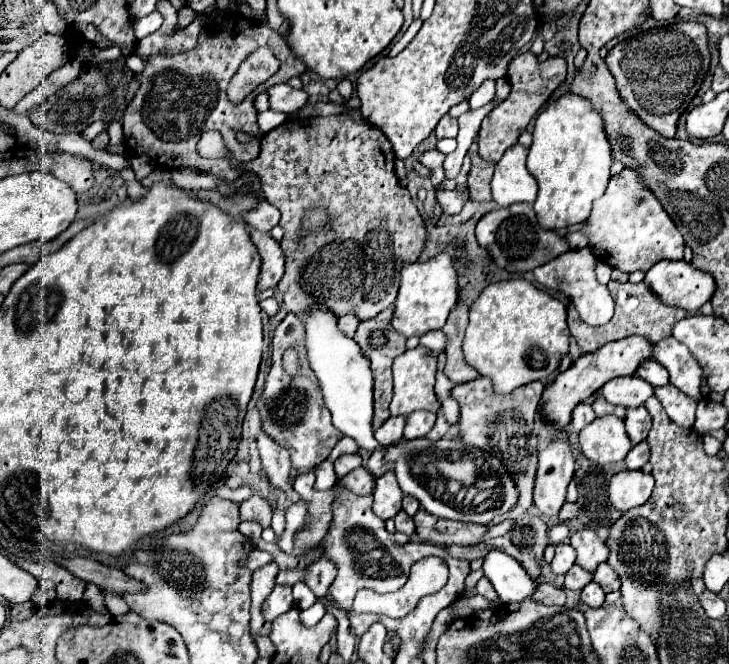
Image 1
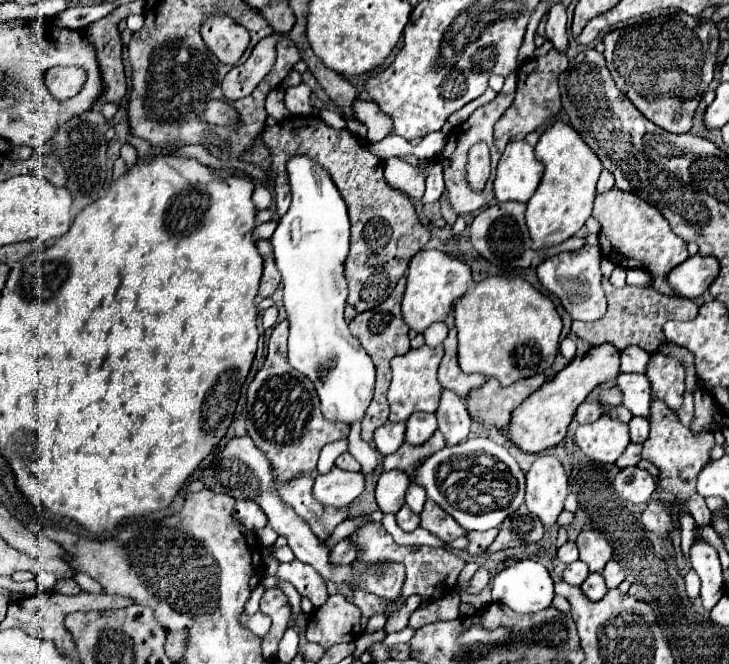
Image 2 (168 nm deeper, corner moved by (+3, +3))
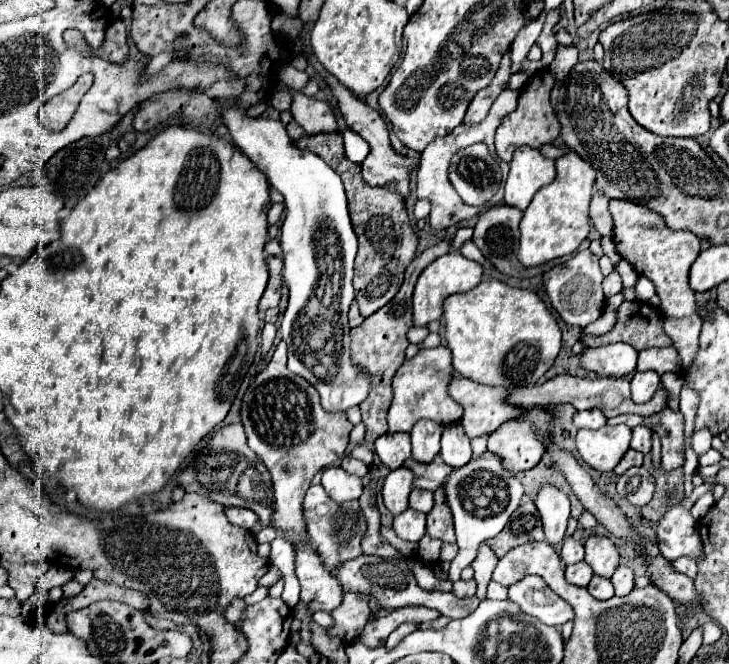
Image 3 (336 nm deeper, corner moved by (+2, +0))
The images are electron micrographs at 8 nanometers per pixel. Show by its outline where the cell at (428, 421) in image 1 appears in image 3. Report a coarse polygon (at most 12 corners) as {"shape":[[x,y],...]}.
{"shape":[[422,419],[412,429],[412,459],[432,463],[442,425]]}

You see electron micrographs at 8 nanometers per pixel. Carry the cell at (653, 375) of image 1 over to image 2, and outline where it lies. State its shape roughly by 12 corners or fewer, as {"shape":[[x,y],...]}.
{"shape":[[637,346],[621,350],[621,372],[645,374],[649,352]]}

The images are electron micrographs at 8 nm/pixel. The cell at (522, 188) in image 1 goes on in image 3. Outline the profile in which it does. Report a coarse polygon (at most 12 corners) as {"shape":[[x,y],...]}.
{"shape":[[518,147],[504,187],[506,205],[526,209],[552,183],[556,161]]}

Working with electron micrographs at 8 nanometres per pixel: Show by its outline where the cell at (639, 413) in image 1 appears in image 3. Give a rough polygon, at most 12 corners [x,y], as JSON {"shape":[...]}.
{"shape":[[634,427],[632,449],[646,455],[652,449],[652,429]]}

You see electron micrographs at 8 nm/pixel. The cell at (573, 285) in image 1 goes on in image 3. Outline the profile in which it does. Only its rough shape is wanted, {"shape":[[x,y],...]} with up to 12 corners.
{"shape":[[586,249],[544,275],[552,307],[584,329],[604,311],[604,275]]}

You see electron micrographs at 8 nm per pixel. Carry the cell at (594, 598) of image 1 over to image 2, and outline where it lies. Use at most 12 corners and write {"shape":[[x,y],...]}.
{"shape":[[589,574],[581,590],[593,602],[607,594],[601,574]]}

